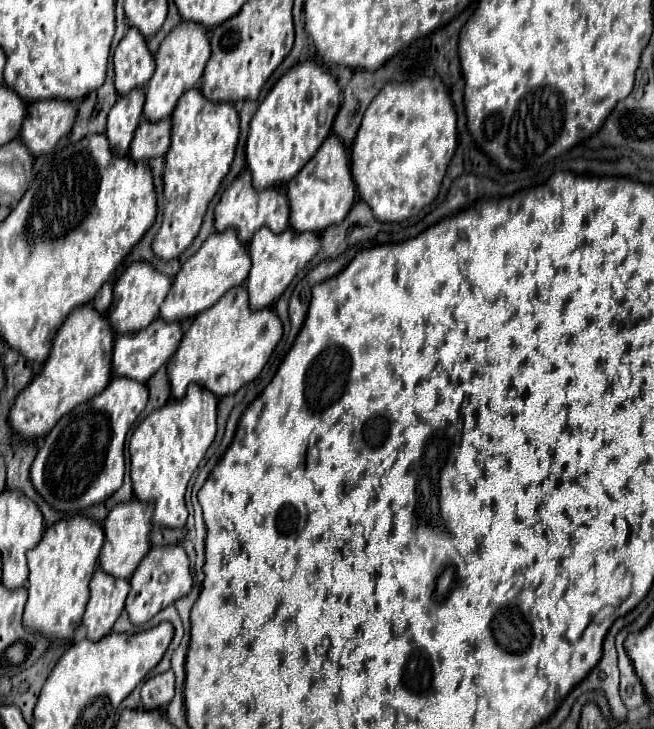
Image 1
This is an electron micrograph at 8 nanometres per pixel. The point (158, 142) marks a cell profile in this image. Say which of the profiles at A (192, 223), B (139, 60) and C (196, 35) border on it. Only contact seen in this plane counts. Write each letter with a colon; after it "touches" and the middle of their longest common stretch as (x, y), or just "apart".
A: touches (170, 136)
B: apart
C: touches (156, 120)

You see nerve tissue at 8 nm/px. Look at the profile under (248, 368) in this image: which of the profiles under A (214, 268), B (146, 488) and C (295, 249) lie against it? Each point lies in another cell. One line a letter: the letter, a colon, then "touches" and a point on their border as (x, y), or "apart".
A: touches (218, 300)
B: touches (199, 386)
C: touches (248, 301)

